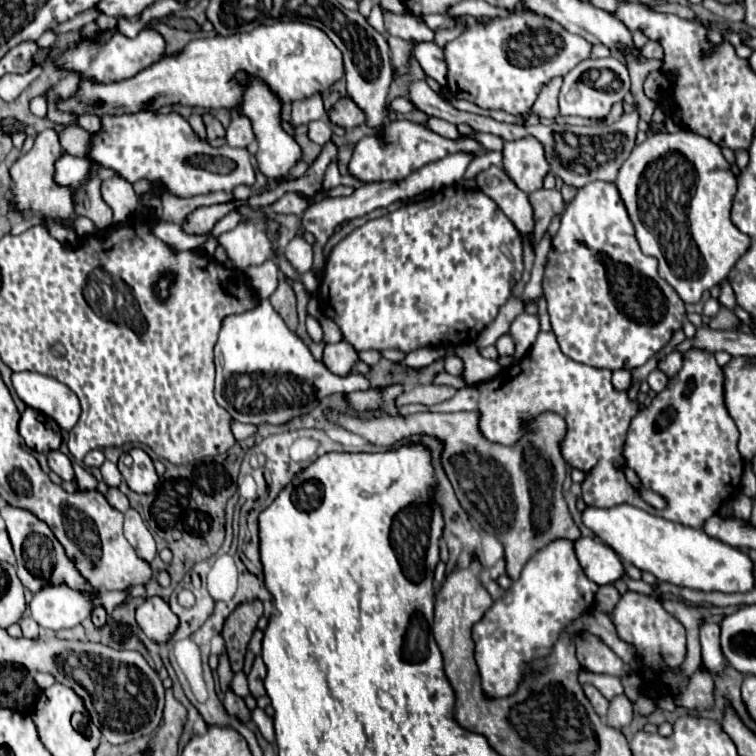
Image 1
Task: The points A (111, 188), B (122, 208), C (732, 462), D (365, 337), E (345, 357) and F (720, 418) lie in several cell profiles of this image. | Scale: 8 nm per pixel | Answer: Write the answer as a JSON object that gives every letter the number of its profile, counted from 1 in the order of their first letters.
{"A":1,"B":1,"C":2,"D":3,"E":4,"F":2}

